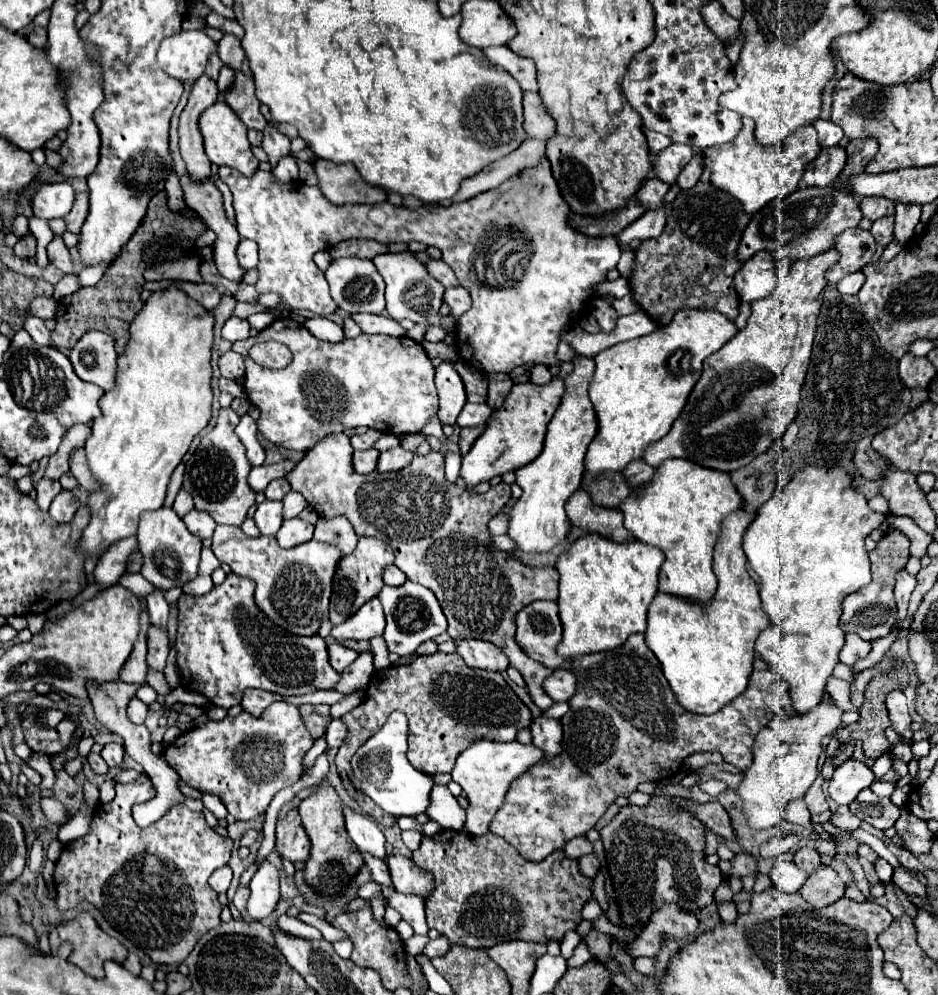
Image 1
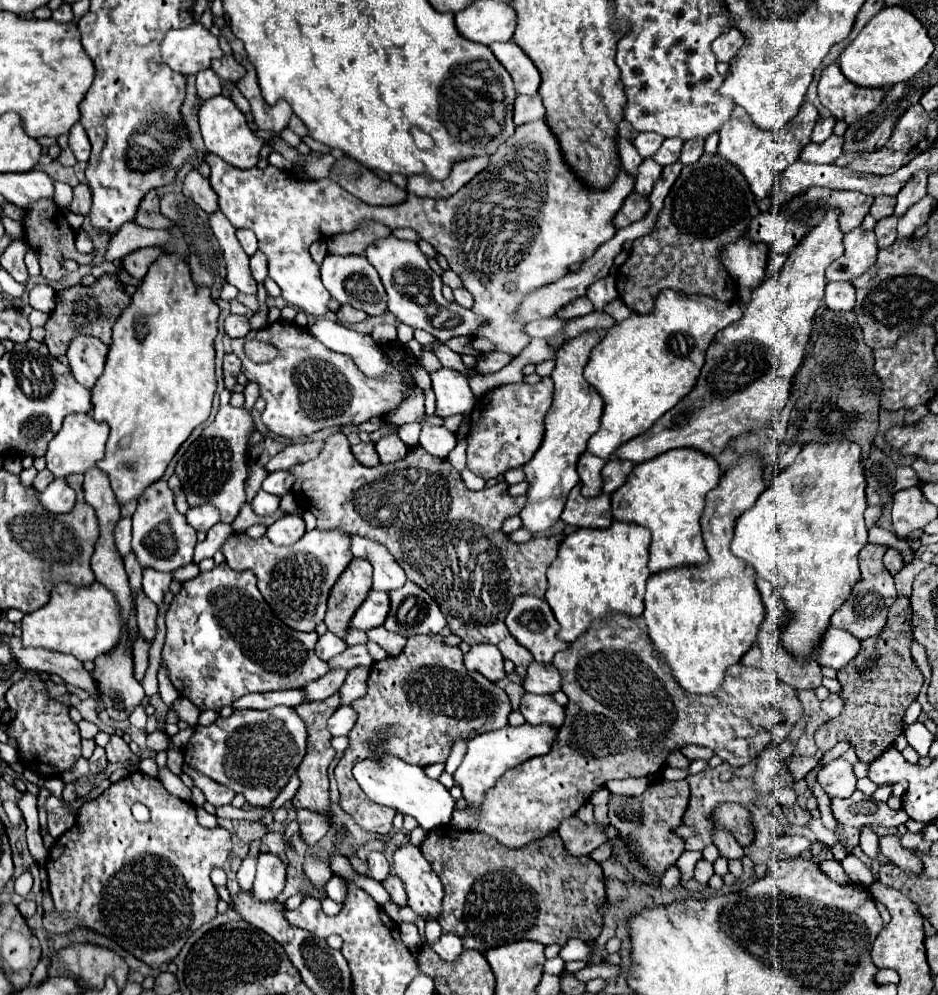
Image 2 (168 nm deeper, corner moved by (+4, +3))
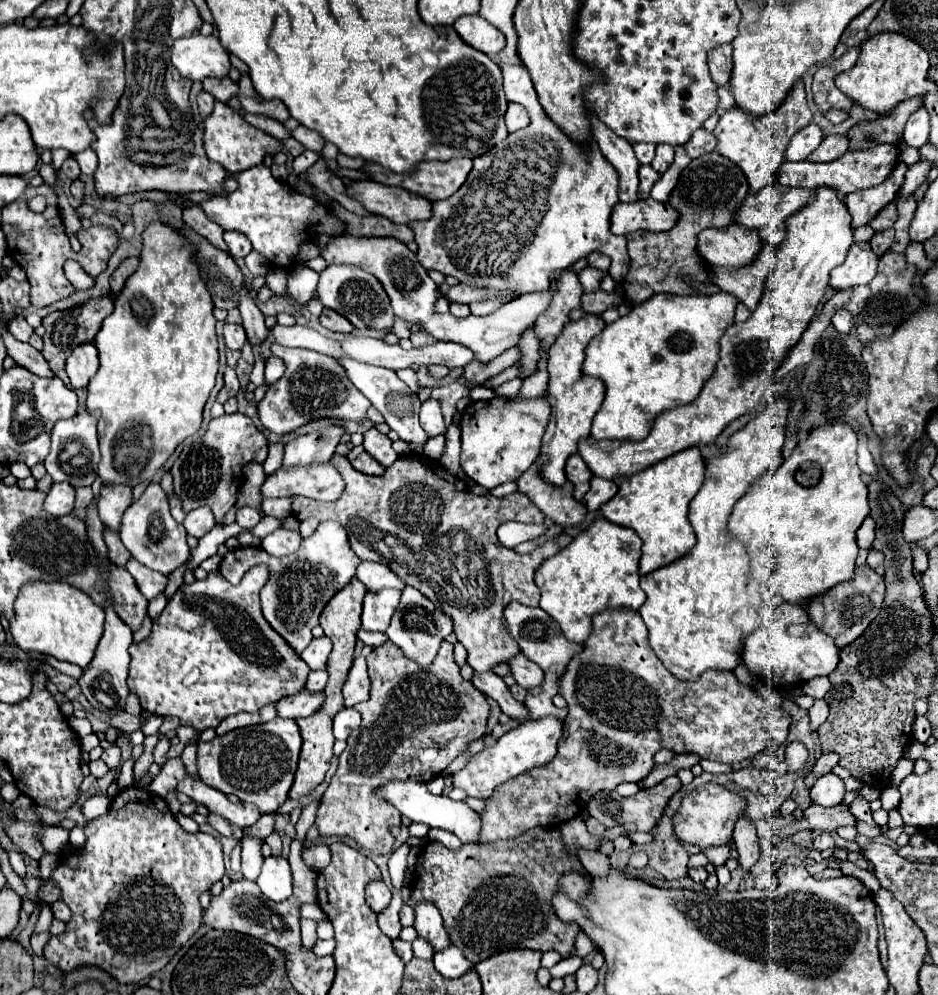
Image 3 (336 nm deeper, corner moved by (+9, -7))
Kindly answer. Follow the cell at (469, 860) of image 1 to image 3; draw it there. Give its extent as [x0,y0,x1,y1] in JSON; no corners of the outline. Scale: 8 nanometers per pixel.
[409,826,583,962]

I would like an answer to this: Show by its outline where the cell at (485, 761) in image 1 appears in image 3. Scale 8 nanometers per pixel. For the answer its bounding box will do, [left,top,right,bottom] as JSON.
[453,718,563,800]

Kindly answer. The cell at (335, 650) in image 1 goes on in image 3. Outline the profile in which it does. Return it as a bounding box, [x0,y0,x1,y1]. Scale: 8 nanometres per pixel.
[301,636,331,670]

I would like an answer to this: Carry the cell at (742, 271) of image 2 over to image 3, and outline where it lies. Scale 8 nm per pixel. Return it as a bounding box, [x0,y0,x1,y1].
[699,224,761,266]

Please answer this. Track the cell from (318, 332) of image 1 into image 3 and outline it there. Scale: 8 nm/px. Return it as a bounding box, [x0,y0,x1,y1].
[339,358,427,444]

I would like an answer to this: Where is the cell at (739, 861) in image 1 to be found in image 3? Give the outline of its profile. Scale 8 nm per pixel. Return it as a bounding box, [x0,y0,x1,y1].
[671,782,745,848]

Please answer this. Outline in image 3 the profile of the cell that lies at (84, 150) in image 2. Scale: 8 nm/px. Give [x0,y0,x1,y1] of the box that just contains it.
[75,148,97,176]

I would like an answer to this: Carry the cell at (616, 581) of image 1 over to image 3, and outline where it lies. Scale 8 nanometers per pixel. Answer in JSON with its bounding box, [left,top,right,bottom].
[535,518,645,644]

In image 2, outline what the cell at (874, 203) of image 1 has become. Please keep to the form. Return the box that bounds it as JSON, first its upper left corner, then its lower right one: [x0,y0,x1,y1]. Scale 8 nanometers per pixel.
[870,196,896,220]

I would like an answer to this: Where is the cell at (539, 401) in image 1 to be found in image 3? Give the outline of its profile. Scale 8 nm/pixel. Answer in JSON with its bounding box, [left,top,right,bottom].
[461,396,551,490]

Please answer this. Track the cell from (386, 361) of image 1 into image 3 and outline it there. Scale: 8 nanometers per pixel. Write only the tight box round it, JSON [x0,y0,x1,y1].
[257,344,371,436]

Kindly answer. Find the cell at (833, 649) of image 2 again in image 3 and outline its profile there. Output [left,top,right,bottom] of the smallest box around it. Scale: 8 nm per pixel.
[741,602,839,684]

